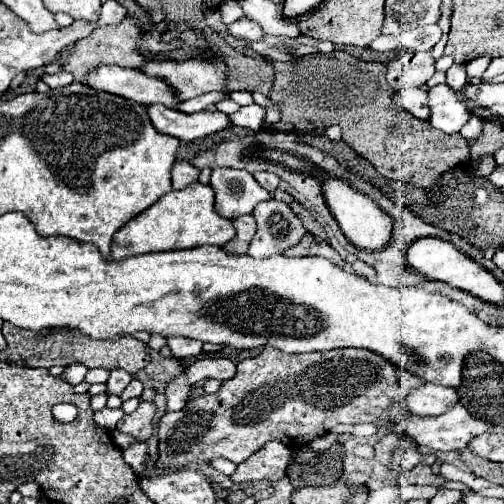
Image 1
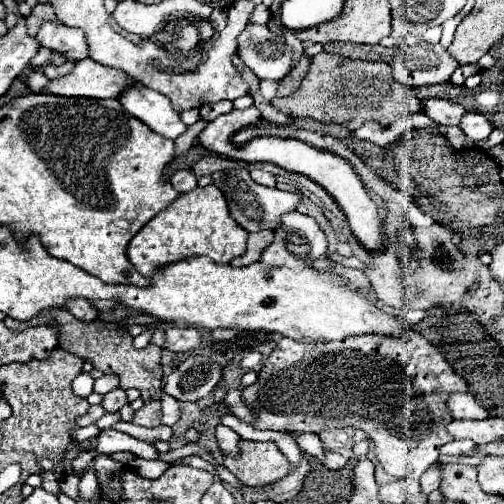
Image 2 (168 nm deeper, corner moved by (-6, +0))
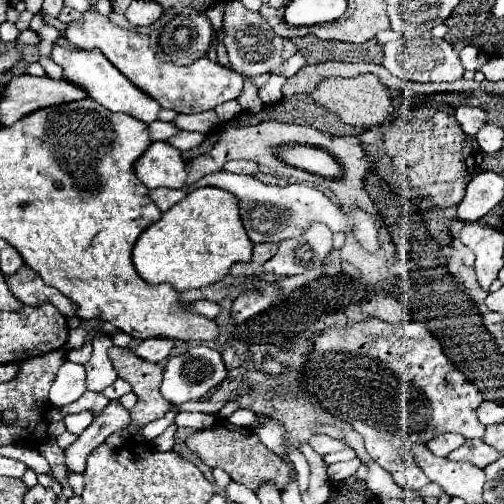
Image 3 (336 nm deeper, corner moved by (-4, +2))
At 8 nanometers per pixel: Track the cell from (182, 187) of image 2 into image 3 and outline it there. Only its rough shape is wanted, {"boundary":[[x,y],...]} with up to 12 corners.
{"boundary":[[156,141],[136,173],[148,189],[180,189],[186,165],[180,151]]}

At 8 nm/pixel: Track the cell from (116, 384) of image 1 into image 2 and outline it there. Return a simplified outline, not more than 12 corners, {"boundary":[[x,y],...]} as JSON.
{"boundary":[[114,389],[104,395],[102,407],[106,413],[120,411],[120,393]]}

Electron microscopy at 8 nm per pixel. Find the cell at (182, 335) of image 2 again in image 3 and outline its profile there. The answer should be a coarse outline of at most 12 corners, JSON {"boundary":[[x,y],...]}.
{"boundary":[[146,339],[134,353],[146,361],[162,361],[172,339]]}

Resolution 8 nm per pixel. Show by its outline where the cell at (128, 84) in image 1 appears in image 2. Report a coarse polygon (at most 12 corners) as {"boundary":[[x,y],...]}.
{"boundary":[[92,59],[40,93],[116,99],[134,79]]}

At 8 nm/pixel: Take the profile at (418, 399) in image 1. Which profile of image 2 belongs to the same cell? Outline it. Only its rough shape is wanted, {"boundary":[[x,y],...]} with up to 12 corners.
{"boundary":[[452,393],[448,409],[454,419],[488,419],[470,393]]}

